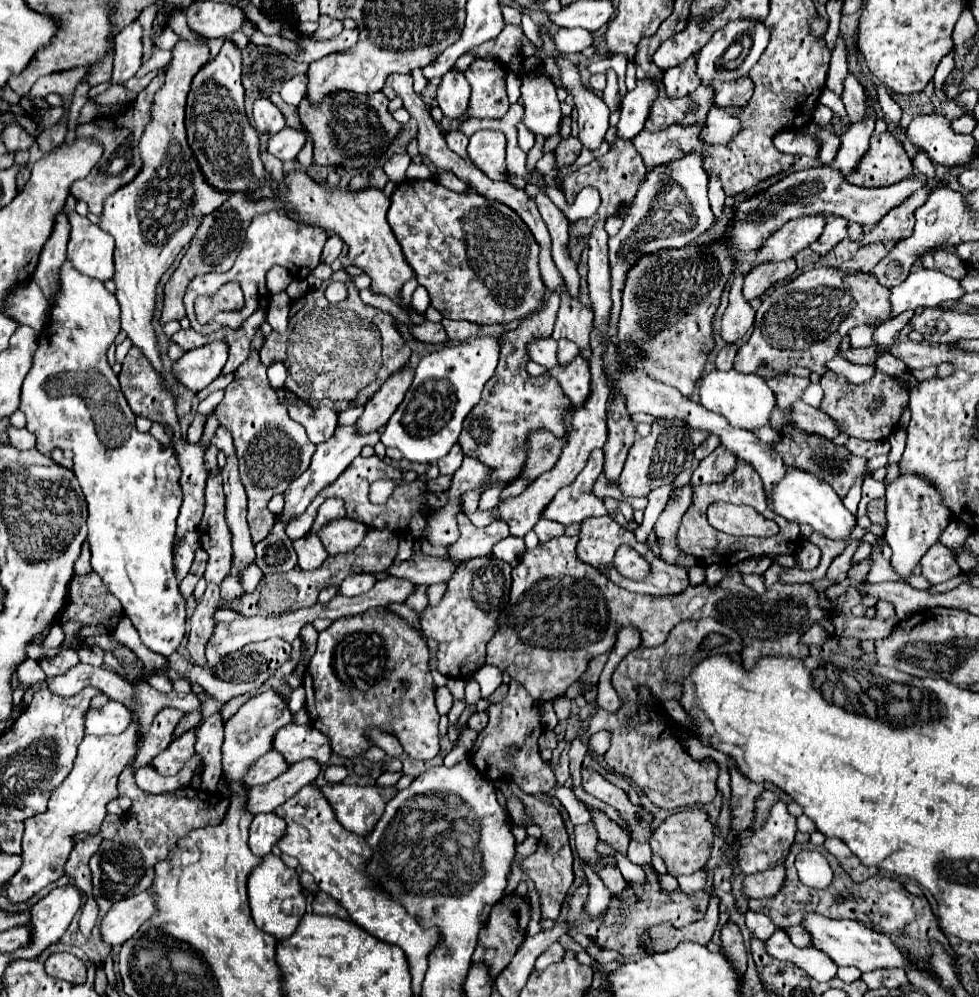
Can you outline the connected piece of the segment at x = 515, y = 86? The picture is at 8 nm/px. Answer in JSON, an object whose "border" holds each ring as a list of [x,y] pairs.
{"border":[[[506,70],[506,88],[508,88],[508,100],[514,104],[514,102],[518,102],[518,98],[520,98],[520,78],[518,78],[518,74],[512,74],[510,70]]]}

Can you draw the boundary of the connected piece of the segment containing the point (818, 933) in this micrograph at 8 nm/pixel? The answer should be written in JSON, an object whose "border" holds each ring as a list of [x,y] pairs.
{"border":[[[804,914],[804,930],[812,936],[812,946],[822,950],[836,966],[856,966],[860,972],[872,972],[876,968],[906,968],[906,956],[894,946],[892,938],[878,934],[868,926],[854,920],[832,920],[820,914]]]}

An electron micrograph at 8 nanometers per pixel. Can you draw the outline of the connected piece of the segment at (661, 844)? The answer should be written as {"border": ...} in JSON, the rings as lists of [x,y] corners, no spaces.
{"border":[[[688,808],[668,816],[650,836],[650,846],[652,846],[652,852],[662,856],[672,876],[698,872],[708,862],[710,848],[712,848],[712,824],[708,814],[700,808]]]}

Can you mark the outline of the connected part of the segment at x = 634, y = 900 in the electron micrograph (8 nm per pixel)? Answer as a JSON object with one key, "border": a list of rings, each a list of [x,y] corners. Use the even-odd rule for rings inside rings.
{"border":[[[650,864],[642,866],[646,872],[646,884],[628,884],[622,894],[614,894],[614,898],[610,900],[610,906],[606,908],[606,912],[594,920],[588,918],[586,924],[582,926],[574,926],[574,920],[580,918],[582,910],[584,910],[584,902],[588,896],[588,882],[584,882],[582,886],[576,888],[576,892],[570,896],[568,900],[568,924],[570,928],[566,930],[566,934],[570,938],[574,938],[582,948],[588,948],[590,944],[596,944],[600,948],[608,948],[608,950],[616,950],[618,954],[630,958],[630,956],[644,956],[644,950],[640,948],[642,944],[642,934],[646,932],[648,926],[658,924],[658,922],[672,922],[674,928],[684,928],[686,924],[692,924],[696,920],[702,920],[702,916],[706,914],[708,908],[708,900],[710,896],[706,892],[694,892],[694,894],[686,894],[680,888],[678,890],[664,890],[658,882],[658,874],[654,872],[654,868]]]}

